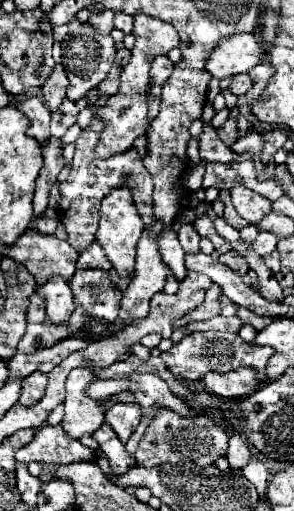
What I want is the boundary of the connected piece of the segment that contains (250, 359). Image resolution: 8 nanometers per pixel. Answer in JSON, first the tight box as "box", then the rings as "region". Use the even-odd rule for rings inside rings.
{"box":[161,331,275,381],"region":[[[211,331],[211,333],[193,333],[191,337],[183,337],[167,353],[161,353],[161,359],[167,361],[169,371],[181,379],[197,381],[207,371],[223,371],[225,373],[225,371],[235,371],[239,367],[251,367],[251,369],[257,369],[257,381],[267,381],[265,365],[273,353],[275,351],[271,347],[259,347],[253,343],[245,343],[237,333]]]}

